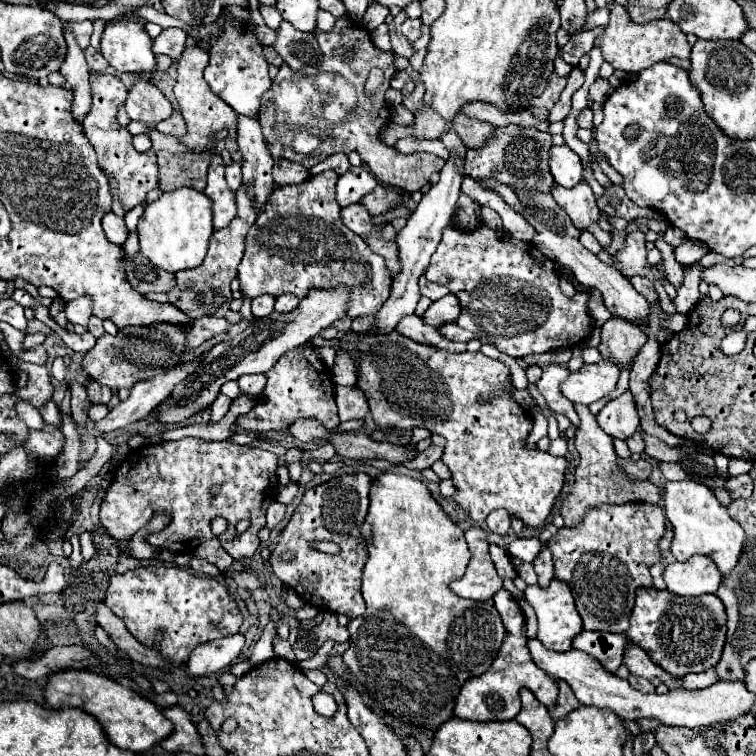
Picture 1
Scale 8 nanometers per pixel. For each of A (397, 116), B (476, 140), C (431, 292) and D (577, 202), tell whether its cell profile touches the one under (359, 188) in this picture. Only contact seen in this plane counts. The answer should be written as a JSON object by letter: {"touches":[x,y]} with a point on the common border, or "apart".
{"A":"apart","B":"apart","C":"apart","D":"apart"}

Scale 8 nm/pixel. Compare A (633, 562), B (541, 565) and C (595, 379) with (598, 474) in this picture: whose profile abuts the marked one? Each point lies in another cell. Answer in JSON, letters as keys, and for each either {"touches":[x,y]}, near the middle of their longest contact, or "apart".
{"A":{"touches":[609,503]},"B":"apart","C":{"touches":[581,404]}}

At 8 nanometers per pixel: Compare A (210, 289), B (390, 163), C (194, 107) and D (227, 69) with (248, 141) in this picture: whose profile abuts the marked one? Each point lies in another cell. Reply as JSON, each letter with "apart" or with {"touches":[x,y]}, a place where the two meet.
{"A":{"touches":[251,199]},"B":{"touches":[265,141]},"C":{"touches":[236,133]},"D":{"touches":[247,116]}}

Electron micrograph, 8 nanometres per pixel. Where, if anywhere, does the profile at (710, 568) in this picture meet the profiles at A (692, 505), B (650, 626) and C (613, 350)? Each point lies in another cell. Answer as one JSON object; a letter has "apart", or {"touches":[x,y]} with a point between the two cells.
{"A":{"touches":[704,555]},"B":{"touches":[689,595]},"C":"apart"}

